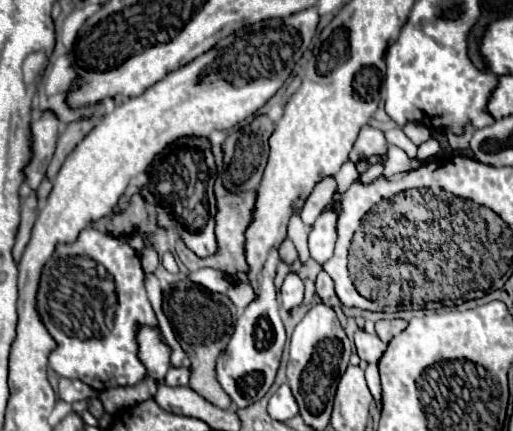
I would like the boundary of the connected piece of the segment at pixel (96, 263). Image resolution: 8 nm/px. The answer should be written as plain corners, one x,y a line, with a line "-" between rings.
87,227
79,233
75,243
59,243
51,259
43,265
37,289
39,317
57,343
57,347
49,353
49,367
61,377
87,383
95,391
139,383
145,377
145,367
137,359
137,327
157,325
143,287
143,279
145,273
141,269
141,253
131,249
123,237
113,237

